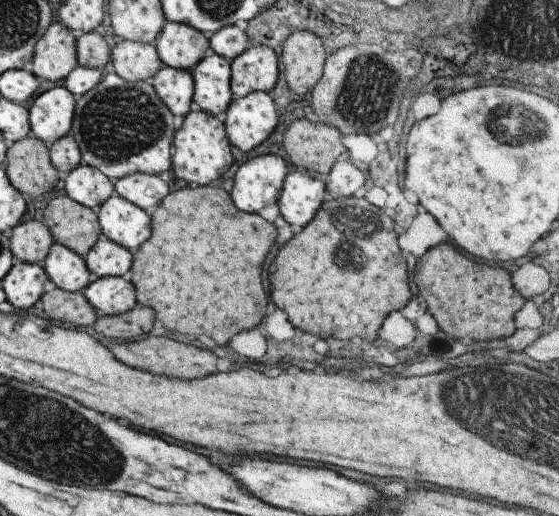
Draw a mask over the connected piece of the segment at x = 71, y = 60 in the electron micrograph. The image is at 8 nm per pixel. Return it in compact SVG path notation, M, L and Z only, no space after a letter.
M60 22L50 24L35 45L28 69L46 81L62 81L76 66L77 34Z

